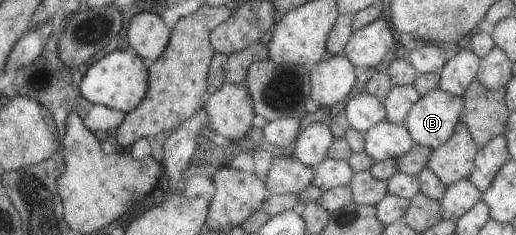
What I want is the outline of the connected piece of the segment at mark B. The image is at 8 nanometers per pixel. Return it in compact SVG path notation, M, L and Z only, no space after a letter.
M435 88L415 101L402 125L415 144L434 149L453 134L461 109L461 97Z

